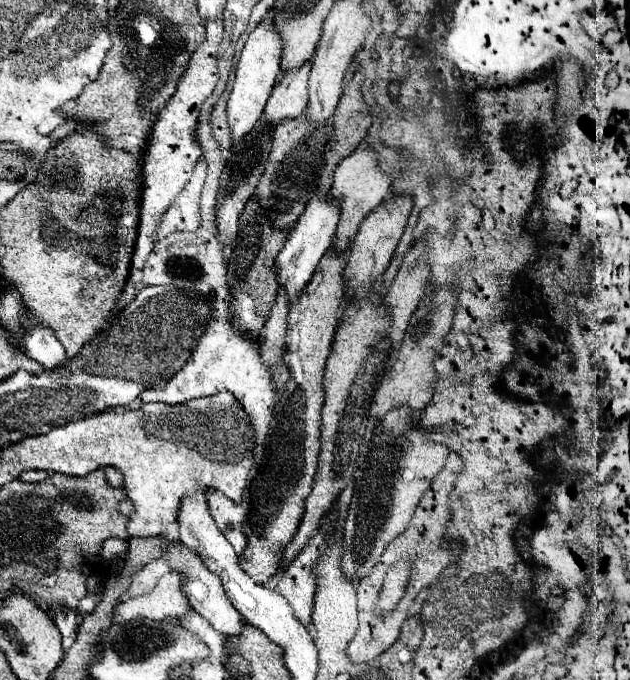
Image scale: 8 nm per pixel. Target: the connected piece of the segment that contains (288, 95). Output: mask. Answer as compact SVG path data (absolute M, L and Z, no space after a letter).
M311 59L297 67L297 71L285 71L273 87L273 95L265 107L265 121L277 125L285 117L297 117L307 109L307 79L311 71Z

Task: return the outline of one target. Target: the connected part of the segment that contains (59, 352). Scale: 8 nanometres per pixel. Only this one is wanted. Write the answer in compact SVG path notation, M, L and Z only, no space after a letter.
M47 327L31 329L27 337L21 337L21 343L23 351L47 371L61 371L67 363L67 353L63 351L63 345Z

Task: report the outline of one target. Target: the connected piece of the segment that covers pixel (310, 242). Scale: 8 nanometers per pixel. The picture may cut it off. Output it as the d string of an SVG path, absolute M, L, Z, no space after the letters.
M311 197L309 203L305 205L305 211L299 217L297 225L289 233L285 247L277 257L277 273L279 273L279 285L283 285L287 289L287 295L289 295L291 303L299 297L299 293L303 291L303 285L307 283L307 279L311 279L311 275L315 273L315 267L317 267L319 259L329 251L329 247L335 239L339 213L341 213L339 199Z

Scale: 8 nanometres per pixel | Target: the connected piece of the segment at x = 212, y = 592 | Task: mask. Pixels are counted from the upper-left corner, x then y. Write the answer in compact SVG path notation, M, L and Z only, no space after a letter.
M169 543L167 545L167 561L169 565L173 567L173 571L179 571L185 575L185 581L183 581L183 591L187 593L193 609L205 617L211 627L215 627L215 631L219 631L221 635L225 637L235 637L243 631L243 625L245 625L245 619L239 615L239 611L235 611L235 607L231 607L231 601L227 599L221 583L219 583L219 577L213 575L205 565L203 565L203 559L199 559L199 555L195 555L191 549L187 549L183 543Z

